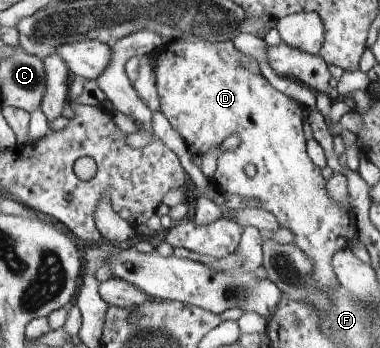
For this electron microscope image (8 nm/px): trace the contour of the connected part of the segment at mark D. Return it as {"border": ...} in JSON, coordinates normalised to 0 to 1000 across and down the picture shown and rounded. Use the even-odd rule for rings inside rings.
{"border":[[[608,112],[521,115],[497,121],[466,115],[413,147],[416,172],[408,198],[411,250],[421,279],[424,319],[447,359],[482,394],[492,428],[505,445],[545,445],[558,428],[587,417],[608,388],[632,397],[632,414],[613,440],[587,440],[574,457],[574,491],[561,520],[576,549],[666,566],[684,575],[682,595],[718,615],[737,652],[753,652],[771,670],[771,693],[821,750],[821,805],[847,839],[876,839],[887,819],[871,744],[884,721],[903,718],[913,693],[939,670],[929,664],[934,641],[884,586],[858,552],[861,517],[839,497],[834,477],[803,440],[803,394],[792,371],[792,319],[763,279],[713,250],[697,221],[634,193],[634,147],[613,129]],[[663,468],[674,500],[661,511],[645,497],[645,474]]]}

